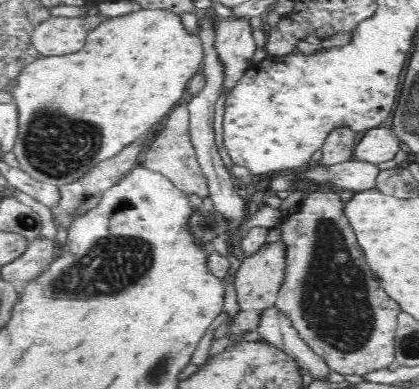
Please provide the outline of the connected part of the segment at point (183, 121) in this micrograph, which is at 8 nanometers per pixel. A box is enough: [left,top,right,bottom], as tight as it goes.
[142,74,207,201]

